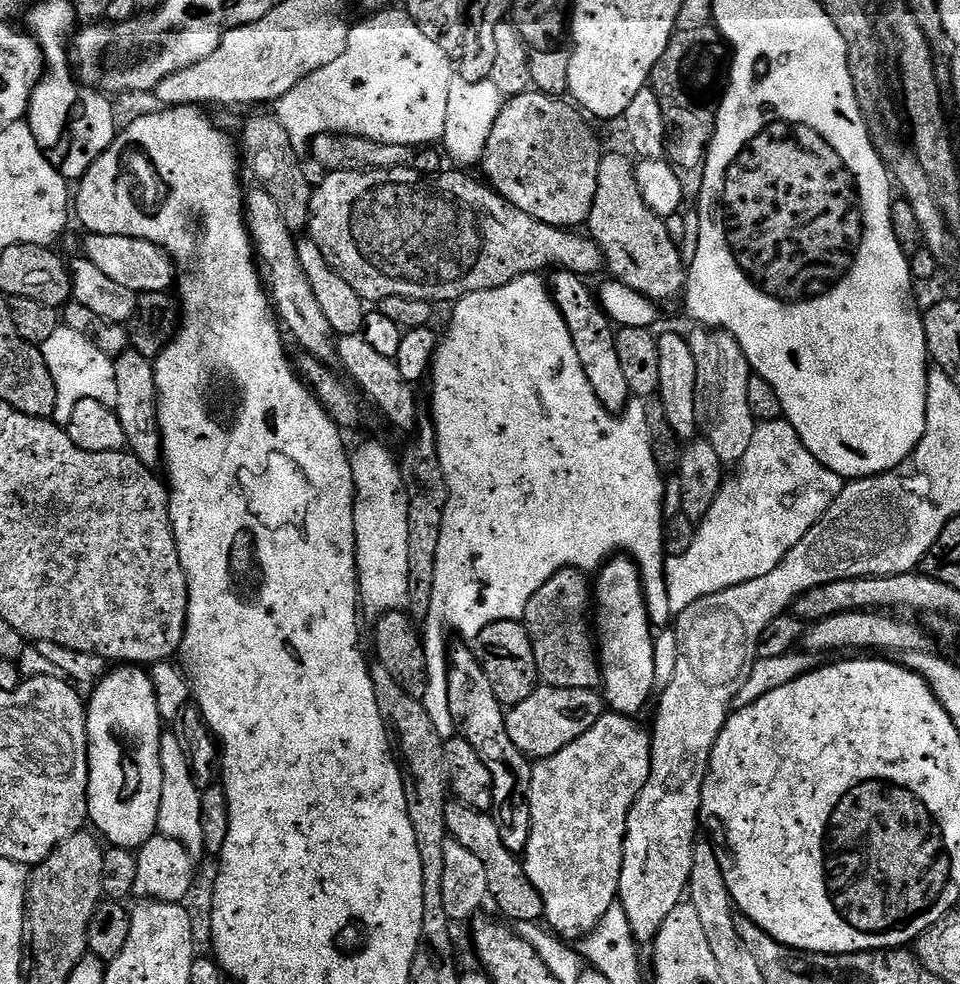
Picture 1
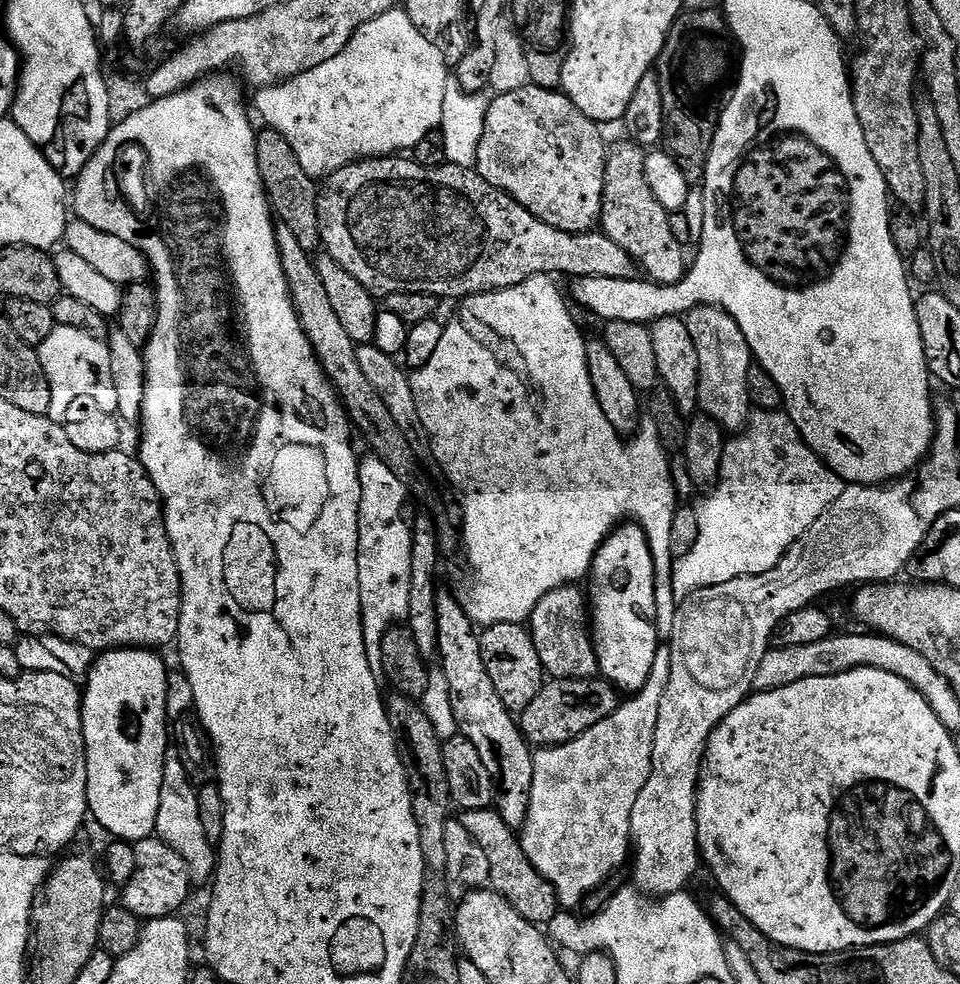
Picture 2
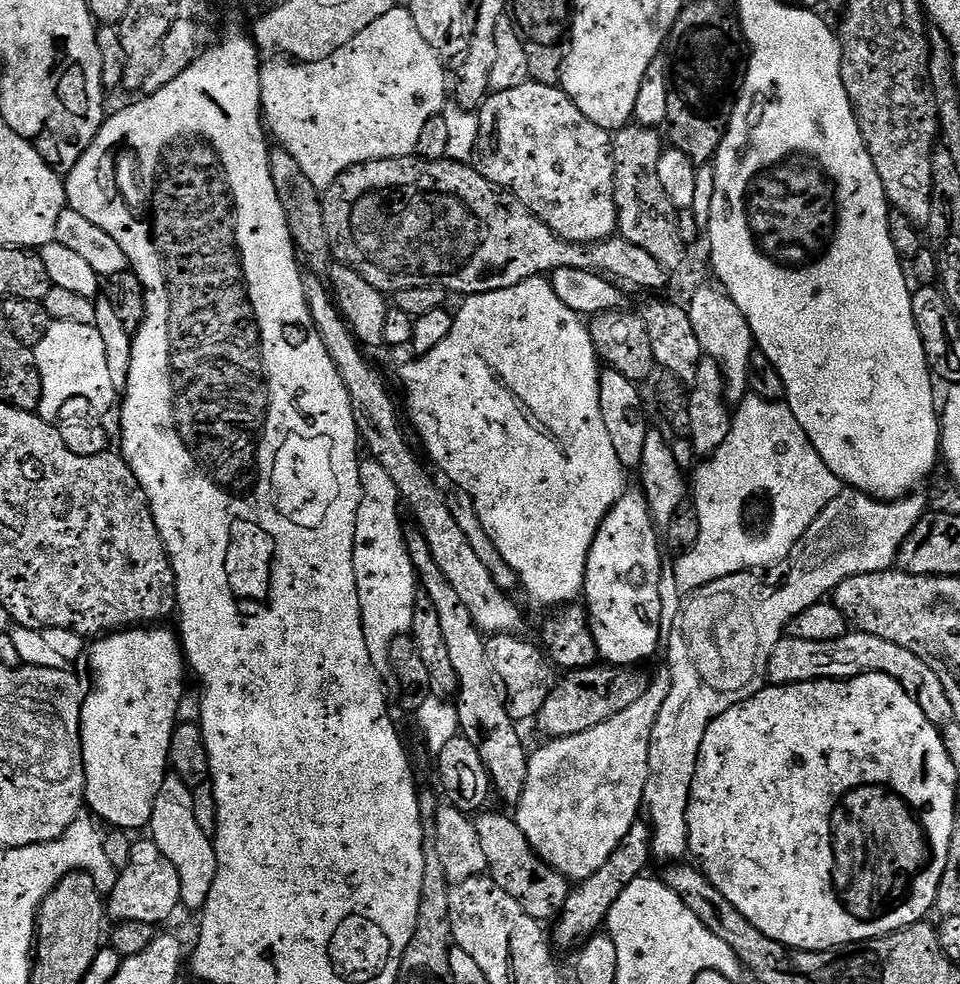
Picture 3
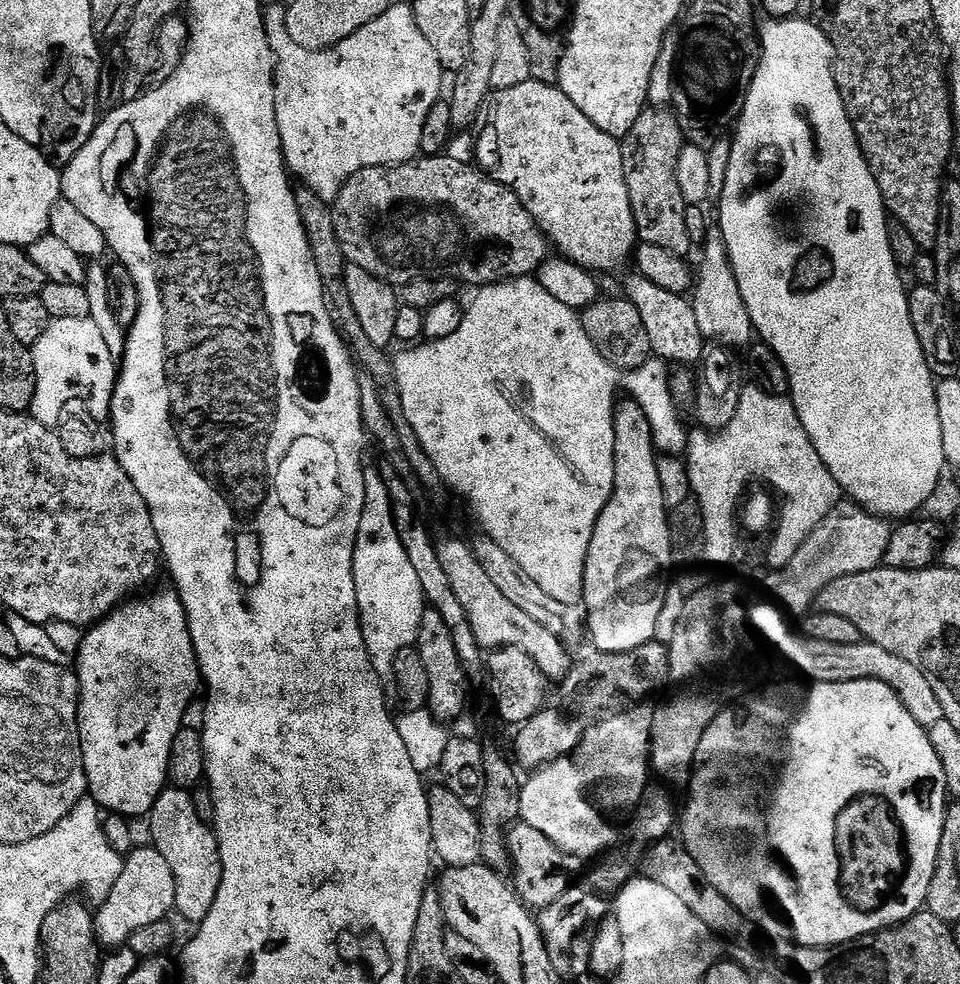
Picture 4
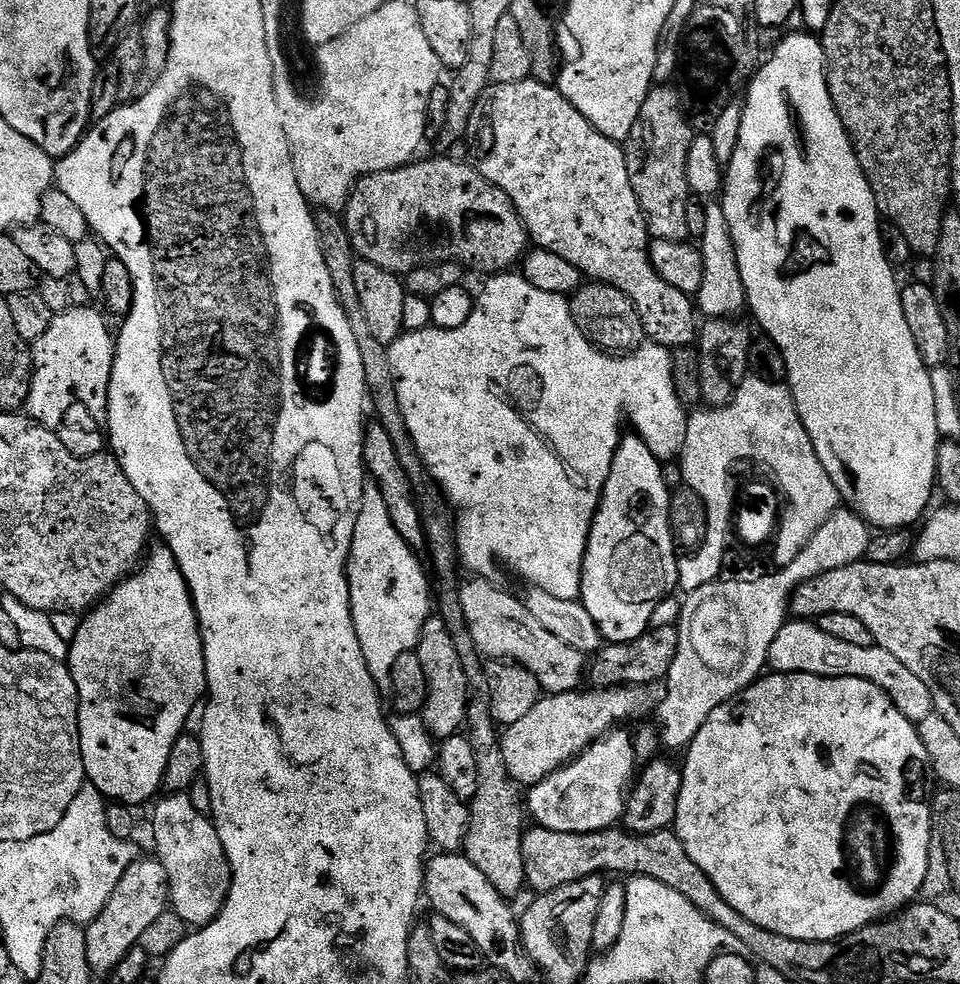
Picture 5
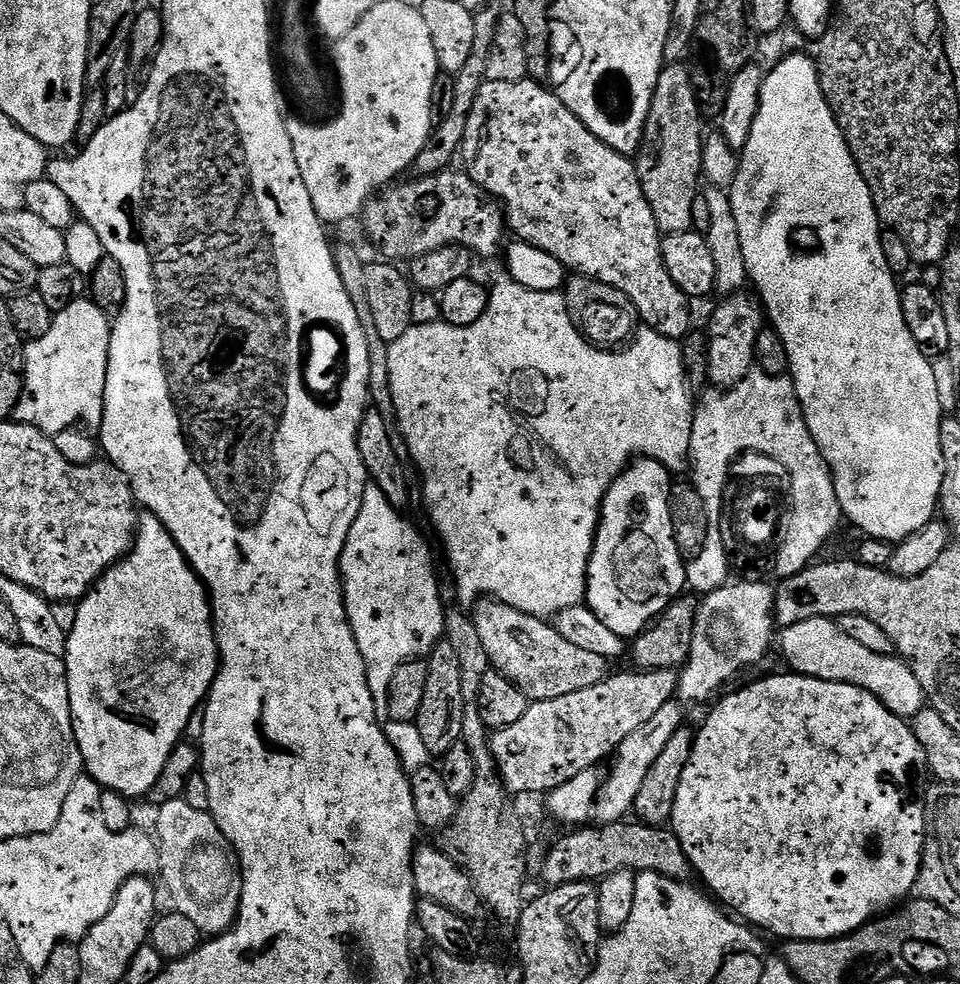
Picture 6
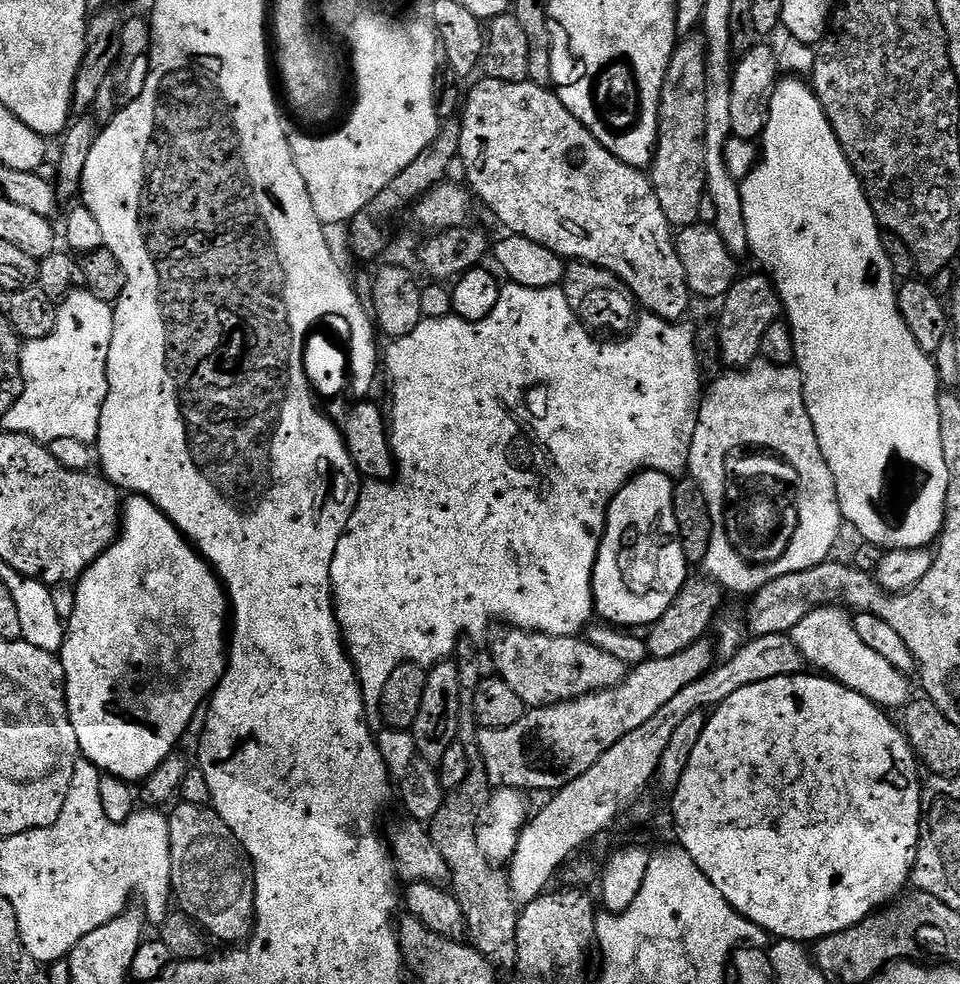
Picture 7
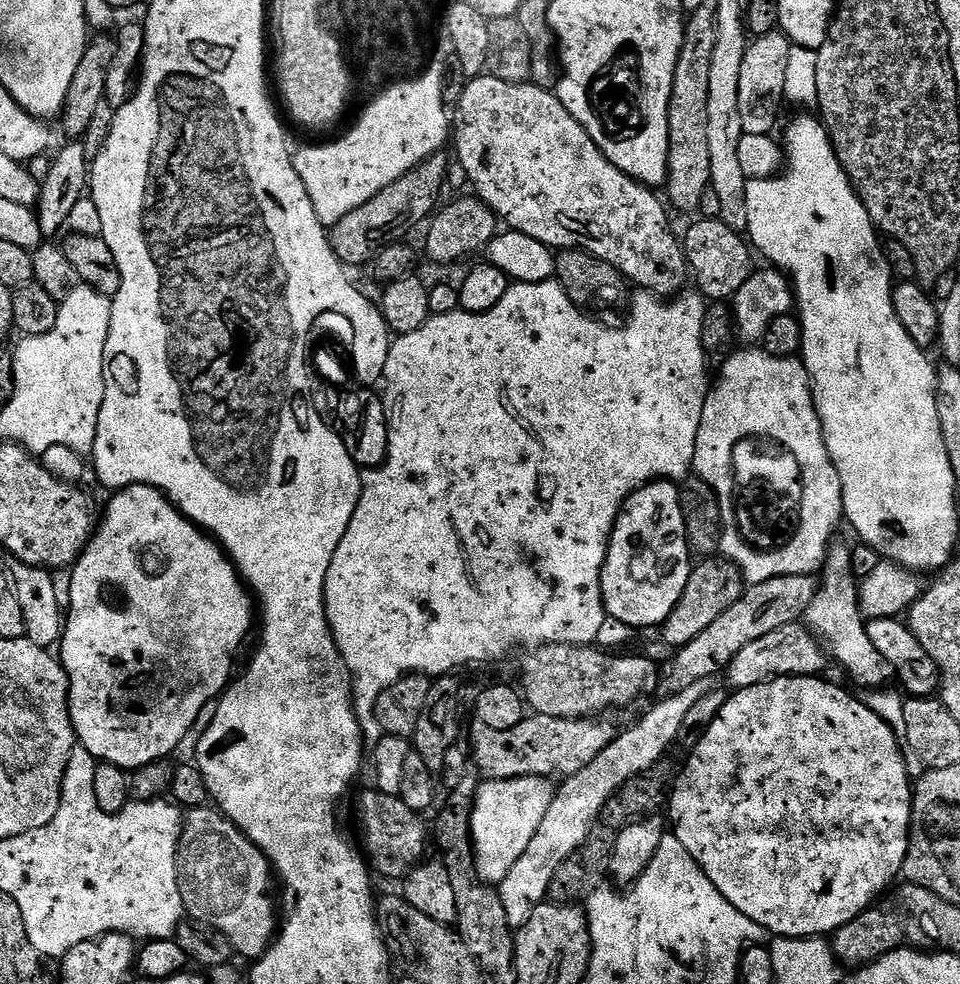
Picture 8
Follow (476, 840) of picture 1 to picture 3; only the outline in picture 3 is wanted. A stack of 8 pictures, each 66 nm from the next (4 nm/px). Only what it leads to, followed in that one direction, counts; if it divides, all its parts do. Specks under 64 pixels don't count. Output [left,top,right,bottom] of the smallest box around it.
[475,811,564,922]

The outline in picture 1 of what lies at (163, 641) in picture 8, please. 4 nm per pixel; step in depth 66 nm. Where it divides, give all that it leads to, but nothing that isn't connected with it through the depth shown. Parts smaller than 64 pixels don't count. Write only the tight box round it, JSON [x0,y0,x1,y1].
[86,666,162,850]

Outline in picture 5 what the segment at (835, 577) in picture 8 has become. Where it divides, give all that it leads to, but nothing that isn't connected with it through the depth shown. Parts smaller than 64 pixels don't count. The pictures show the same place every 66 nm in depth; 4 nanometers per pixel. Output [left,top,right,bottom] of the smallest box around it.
[768,618,934,726]

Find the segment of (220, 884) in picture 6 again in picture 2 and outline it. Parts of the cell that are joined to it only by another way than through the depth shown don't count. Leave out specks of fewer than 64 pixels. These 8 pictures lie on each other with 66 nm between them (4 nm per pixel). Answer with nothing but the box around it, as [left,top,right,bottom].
[155,754,218,885]

